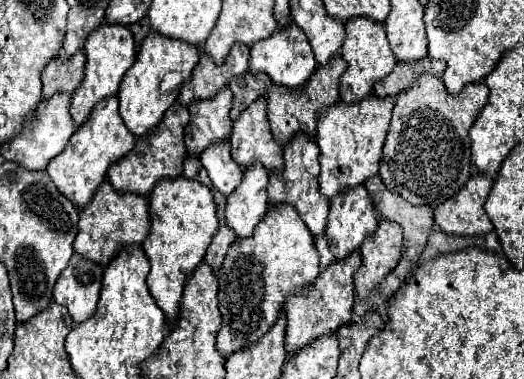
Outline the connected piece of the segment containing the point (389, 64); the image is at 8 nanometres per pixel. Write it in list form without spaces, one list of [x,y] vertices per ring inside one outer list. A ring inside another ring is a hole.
[[[357,16],[351,18],[349,22],[345,22],[345,42],[341,48],[341,56],[347,60],[347,70],[341,76],[341,86],[339,86],[339,96],[343,102],[351,104],[351,102],[359,102],[361,98],[365,98],[373,84],[381,78],[385,78],[387,72],[393,70],[393,66],[397,64],[395,54],[389,48],[387,36],[385,36],[385,26],[381,22],[375,22],[367,16]]]

